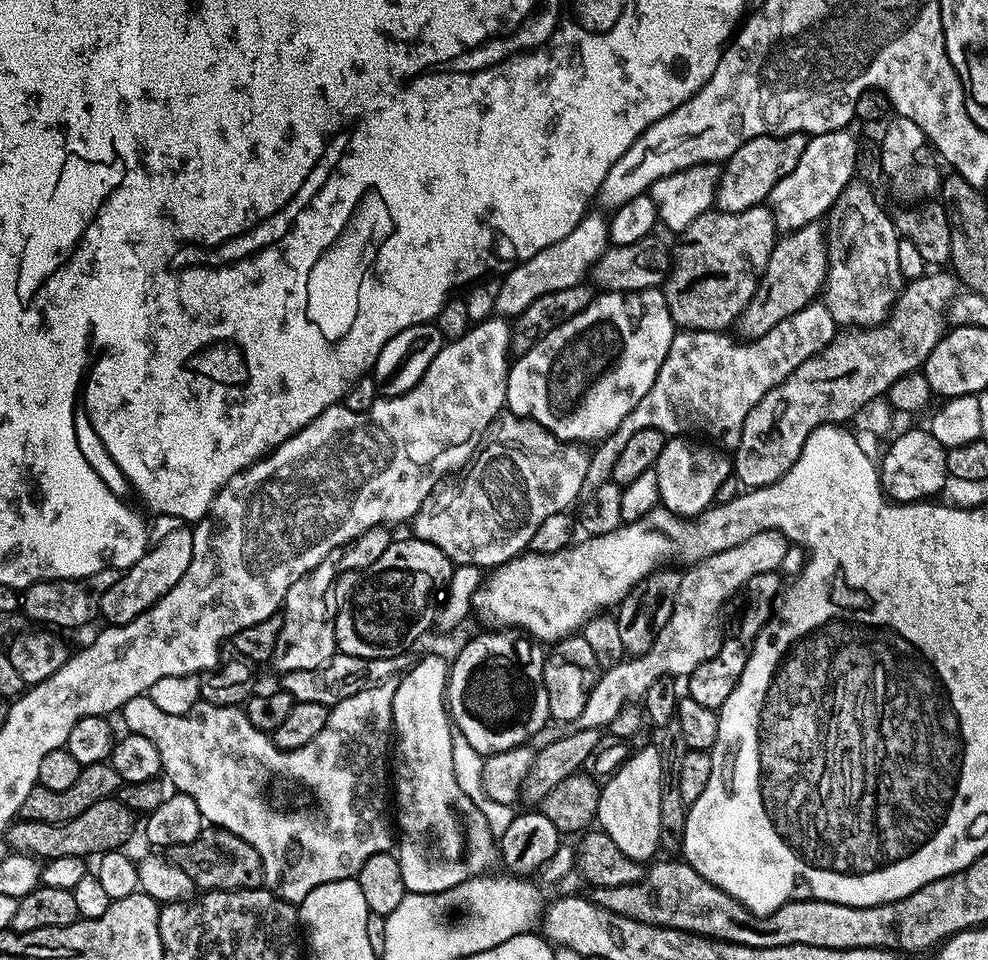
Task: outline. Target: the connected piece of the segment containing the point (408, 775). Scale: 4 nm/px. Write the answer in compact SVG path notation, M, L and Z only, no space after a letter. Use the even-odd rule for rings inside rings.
M424 656L413 663L399 677L394 694L392 718L394 732L400 735L400 761L394 764L394 808L400 811L400 828L404 831L404 841L400 844L398 859L401 866L401 880L407 891L421 896L434 896L442 892L449 892L457 884L473 879L474 873L470 866L474 866L474 842L468 840L470 830L477 834L487 826L486 818L462 794L458 782L454 778L454 754L452 753L452 734L454 725L446 703L446 689L448 687L449 661L440 656ZM456 828L460 828L460 840L456 840Z

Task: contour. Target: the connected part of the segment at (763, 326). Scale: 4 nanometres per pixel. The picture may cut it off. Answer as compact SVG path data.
M819 223L781 235L768 259L766 270L760 275L760 284L740 313L739 339L751 342L762 339L774 326L789 320L798 310L813 303L821 295L828 278L828 250L826 232Z

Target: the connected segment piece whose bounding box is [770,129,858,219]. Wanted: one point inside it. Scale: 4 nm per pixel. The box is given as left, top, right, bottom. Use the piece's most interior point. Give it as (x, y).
(826, 167)

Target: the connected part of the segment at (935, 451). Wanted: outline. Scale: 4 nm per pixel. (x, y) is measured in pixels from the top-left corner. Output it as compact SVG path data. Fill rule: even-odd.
M923 427L904 432L888 448L888 453L878 464L880 483L893 501L914 504L941 495L948 474L948 448Z

